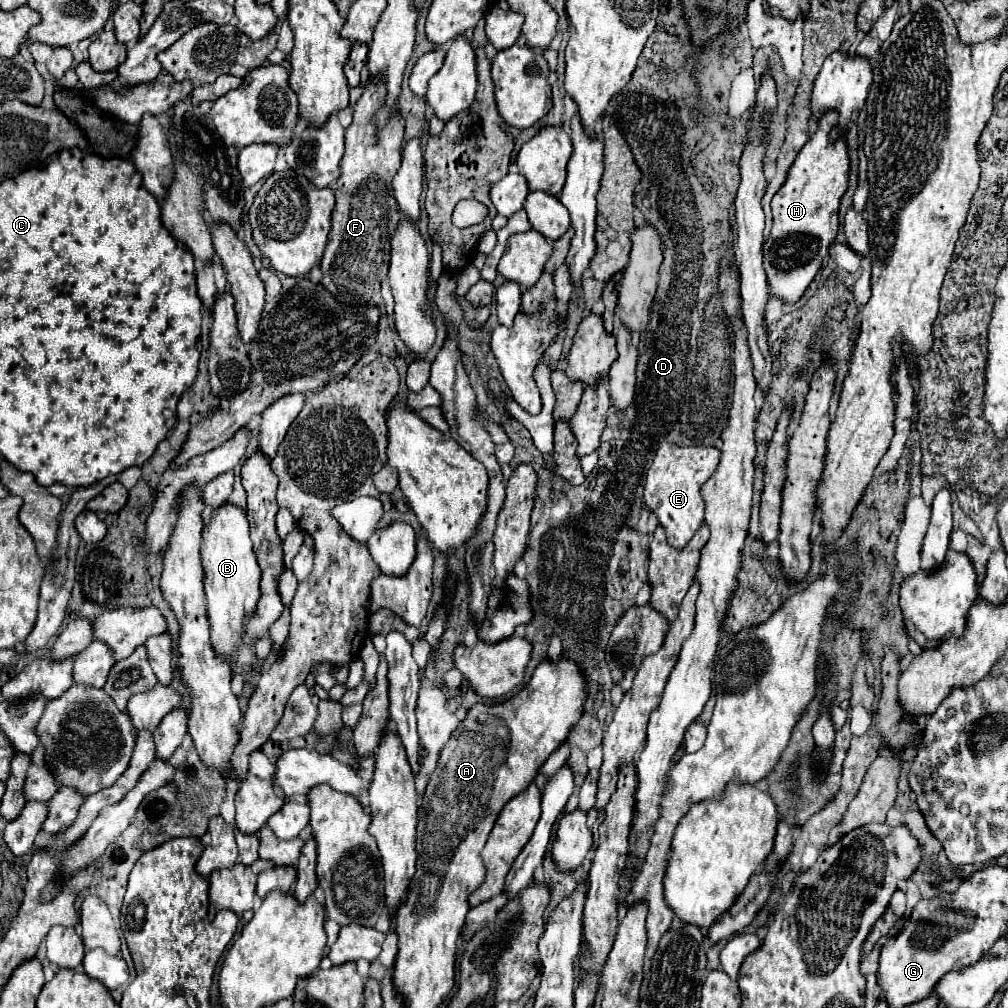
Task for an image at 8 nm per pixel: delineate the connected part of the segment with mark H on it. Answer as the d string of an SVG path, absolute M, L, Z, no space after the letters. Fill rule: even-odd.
M826 113L818 119L816 133L802 147L786 183L772 199L774 225L764 243L764 271L768 275L770 295L780 297L784 303L796 303L804 295L838 233L838 209L848 189L850 157L846 133L838 141L830 141L834 121L838 121L838 113Z

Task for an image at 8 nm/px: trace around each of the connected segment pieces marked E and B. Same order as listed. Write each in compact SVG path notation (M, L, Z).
M662 443L658 447L646 475L644 505L648 511L656 513L660 525L666 531L668 545L674 549L682 549L704 523L704 501L700 487L712 477L718 461L720 451L716 447L676 447L674 443Z
M230 471L220 473L218 477L214 477L214 481L210 481L210 485L206 485L204 503L214 511L210 513L210 521L204 525L202 547L200 547L200 563L204 569L206 615L210 619L210 637L214 649L218 649L218 653L222 653L226 659L240 645L240 639L244 639L242 619L254 613L256 603L260 599L260 587L258 587L260 567L252 551L250 525L242 507L228 501L232 493L232 483L234 473Z

